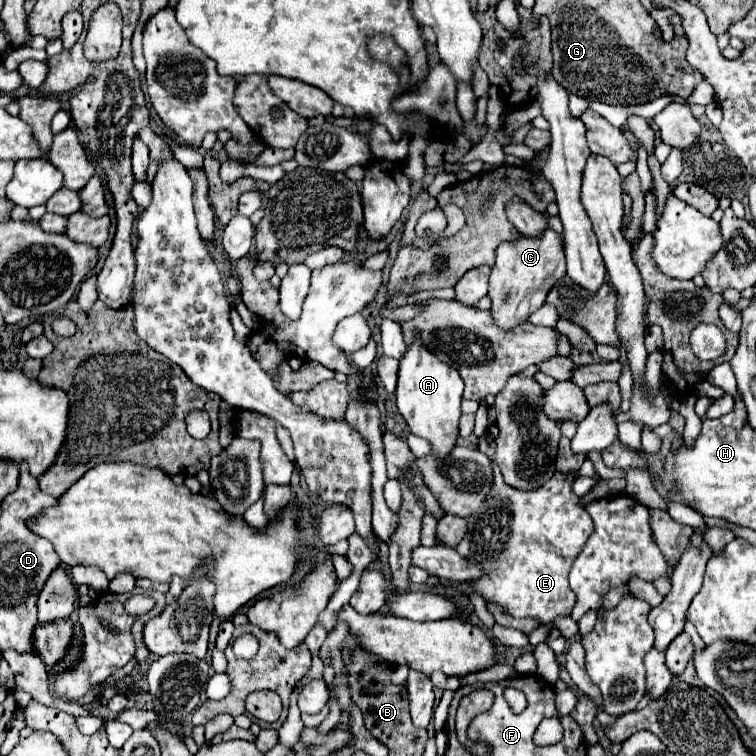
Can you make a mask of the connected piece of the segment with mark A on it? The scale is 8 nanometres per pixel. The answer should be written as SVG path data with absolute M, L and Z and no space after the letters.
M415 335L399 361L399 381L395 391L397 409L405 417L411 433L425 437L433 445L435 455L447 455L459 439L461 393L463 379L457 369L431 355L431 351L421 343L421 335Z

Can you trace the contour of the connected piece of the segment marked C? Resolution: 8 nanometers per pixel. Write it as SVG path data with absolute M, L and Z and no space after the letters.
M553 229L541 233L541 237L517 237L497 247L497 259L491 267L489 297L493 301L491 311L495 323L501 329L511 329L525 323L527 317L545 303L549 289L565 275L565 253L563 239Z

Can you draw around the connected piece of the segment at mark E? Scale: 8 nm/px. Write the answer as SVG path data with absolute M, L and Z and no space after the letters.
M493 463L493 487L489 489L489 499L485 499L477 515L469 515L469 531L465 539L461 539L461 543L455 547L461 557L481 567L483 575L471 581L471 585L473 593L483 597L485 603L499 605L511 617L535 617L541 623L553 623L557 617L571 615L575 595L569 589L567 575L571 563L593 531L591 517L585 515L581 499L571 491L573 479L573 475L555 473L543 487L521 491L517 487L509 487L503 481L497 463Z

